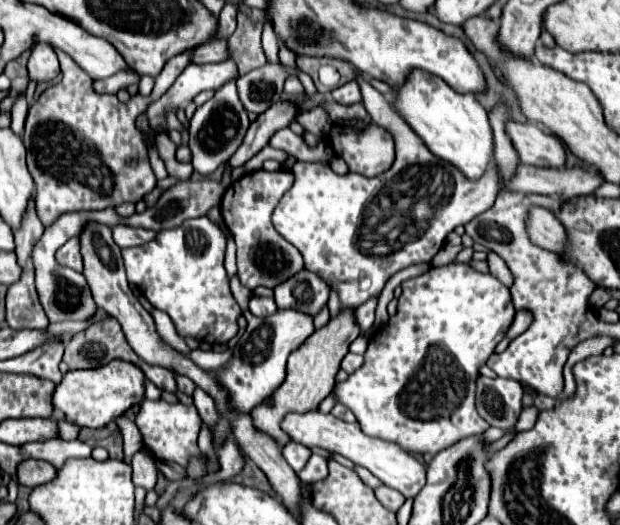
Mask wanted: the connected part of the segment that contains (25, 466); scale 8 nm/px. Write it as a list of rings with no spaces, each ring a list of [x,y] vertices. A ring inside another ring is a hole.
[[[26,459],[18,465],[18,481],[26,487],[38,487],[42,483],[50,483],[56,479],[58,469],[42,459]]]

